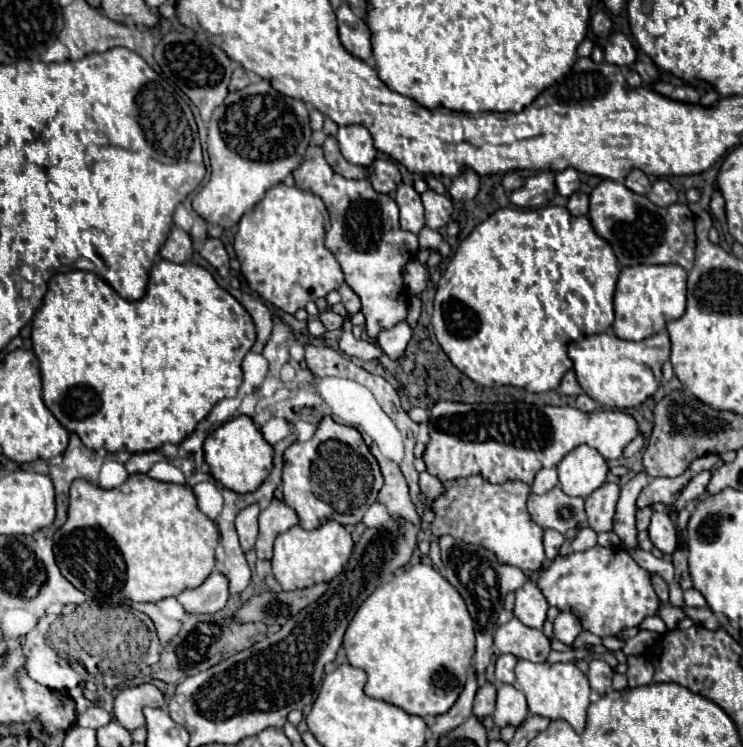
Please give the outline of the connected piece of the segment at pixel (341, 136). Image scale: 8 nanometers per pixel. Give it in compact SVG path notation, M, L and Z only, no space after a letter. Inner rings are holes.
M346 125L338 129L338 143L346 161L368 167L376 157L372 135L362 125Z

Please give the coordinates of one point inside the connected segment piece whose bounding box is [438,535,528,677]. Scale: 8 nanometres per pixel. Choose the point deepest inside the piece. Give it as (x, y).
(483, 583)

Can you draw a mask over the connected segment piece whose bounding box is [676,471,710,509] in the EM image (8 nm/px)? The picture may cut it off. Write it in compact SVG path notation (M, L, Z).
M702 471L698 475L694 475L690 479L690 483L682 489L680 497L678 497L678 503L676 503L676 509L682 509L688 501L694 501L698 499L704 491L706 491L706 485L710 483L710 471Z

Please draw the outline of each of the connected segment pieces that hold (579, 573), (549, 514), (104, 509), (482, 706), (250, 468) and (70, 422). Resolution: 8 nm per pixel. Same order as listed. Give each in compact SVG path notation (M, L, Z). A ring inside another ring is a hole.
M592 547L568 557L556 557L540 575L538 587L550 605L560 611L572 611L582 627L598 637L618 635L622 629L632 629L648 615L656 615L660 601L650 583L650 573L644 571L622 547L606 549Z
M554 487L544 495L530 493L528 511L540 527L556 529L560 533L568 533L586 519L584 499L570 497L560 487Z
M134 473L130 475L120 487L116 489L102 489L102 487L96 487L84 479L76 479L70 487L70 503L68 503L68 519L66 523L54 533L54 555L56 555L56 563L60 567L60 573L76 587L80 589L82 593L86 593L90 599L98 601L98 603L112 603L112 605L120 605L124 603L124 599L130 599L130 601L142 601L142 603L156 603L160 599L166 599L170 595L178 595L182 593L184 589L194 589L198 587L202 581L206 581L206 577L214 571L214 563L216 563L216 557L214 557L214 549L218 545L218 527L214 525L212 519L208 519L198 507L196 507L196 497L192 493L192 489L188 485L176 485L176 483L162 483L162 481L156 481L148 475L142 475L142 473Z
M482 683L476 699L474 699L474 717L478 717L480 721L488 715L494 713L494 701L496 701L496 687L492 683Z
M246 415L234 417L214 429L204 441L204 457L210 465L210 475L234 493L256 491L272 469L272 447L266 443L254 421Z
M158 261L152 271L150 271L150 291L140 299L140 301L126 301L106 281L102 281L96 273L90 271L70 271L70 273L56 273L48 281L48 291L44 295L42 307L36 311L34 321L32 321L32 343L34 343L34 353L40 361L40 373L42 373L42 399L50 413L68 429L74 431L82 443L88 449L100 451L106 449L110 453L118 451L130 451L130 453L146 453L162 447L164 443L176 443L180 445L194 429L196 425L208 417L210 409L226 399L234 397L242 385L242 359L250 351L250 347L256 341L256 331L254 331L254 321L248 315L248 311L228 293L224 291L214 277L200 265L192 263L182 263L176 265L172 261Z

